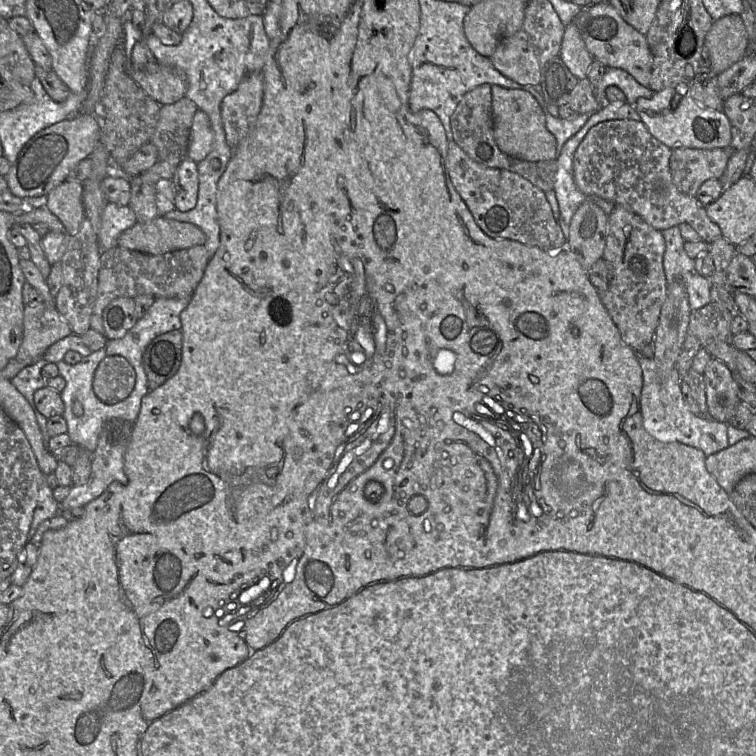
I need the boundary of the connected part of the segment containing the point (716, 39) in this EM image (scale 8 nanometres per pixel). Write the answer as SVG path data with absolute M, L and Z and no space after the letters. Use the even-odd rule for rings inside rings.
M731 14L713 20L706 34L703 58L720 74L747 54L748 34L741 15Z

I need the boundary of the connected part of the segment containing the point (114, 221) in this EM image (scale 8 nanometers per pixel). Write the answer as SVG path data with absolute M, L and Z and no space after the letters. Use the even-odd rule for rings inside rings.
M107 203L102 212L98 242L101 251L118 246L119 236L123 231L138 222L134 211L129 205L122 206Z

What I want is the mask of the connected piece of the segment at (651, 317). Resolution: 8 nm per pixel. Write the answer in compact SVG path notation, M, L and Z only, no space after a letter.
M615 204L607 216L607 237L602 259L612 265L613 277L607 289L598 294L623 342L638 353L652 343L666 299L668 284L663 268L665 239L660 230L621 204Z

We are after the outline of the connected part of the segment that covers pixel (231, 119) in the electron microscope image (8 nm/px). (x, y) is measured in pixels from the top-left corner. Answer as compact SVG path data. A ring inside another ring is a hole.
M262 73L249 74L221 103L221 118L228 145L234 149L247 135L262 107Z

